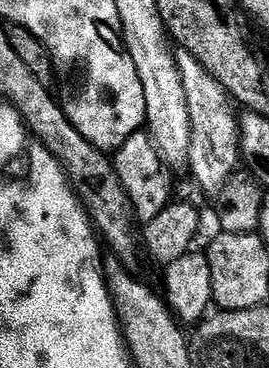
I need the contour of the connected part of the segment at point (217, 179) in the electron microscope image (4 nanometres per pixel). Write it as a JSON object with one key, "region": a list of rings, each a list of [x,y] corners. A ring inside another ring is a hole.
{"region":[[[180,51],[177,56],[179,74],[186,96],[190,116],[190,156],[188,169],[200,188],[209,196],[216,195],[232,179],[233,170],[241,160],[241,124],[238,115],[234,114],[231,98],[224,87],[207,73],[199,64],[199,59],[190,52]]]}

